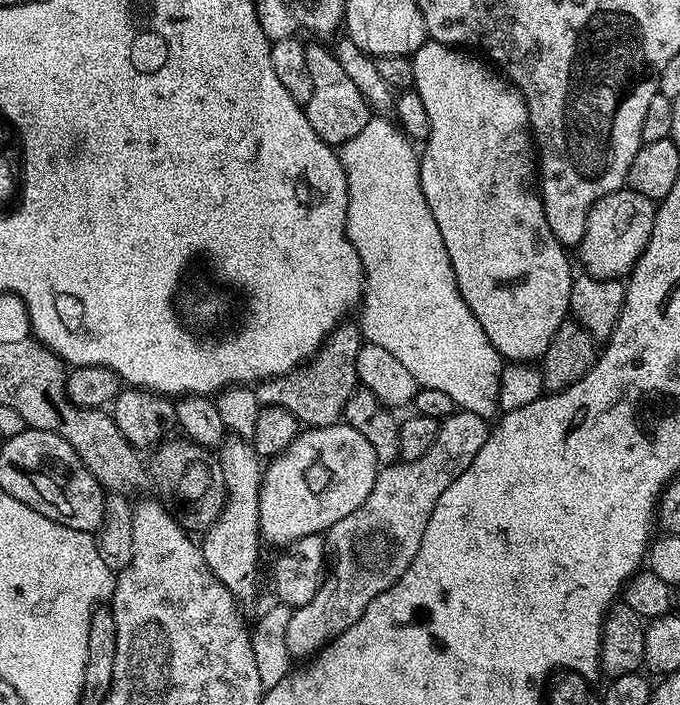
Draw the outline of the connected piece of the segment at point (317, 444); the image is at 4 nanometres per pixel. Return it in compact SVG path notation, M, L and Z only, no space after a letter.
M343 422L322 426L321 428L305 427L282 450L282 454L271 457L264 468L264 478L260 482L260 501L258 514L260 515L260 534L265 541L272 544L287 546L294 540L301 540L303 536L318 536L327 533L328 529L342 522L346 514L354 514L362 502L370 494L376 481L378 461L374 454L374 446L366 442L358 430Z

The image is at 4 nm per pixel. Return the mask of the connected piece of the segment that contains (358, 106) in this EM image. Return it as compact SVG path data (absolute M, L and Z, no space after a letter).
M312 42L305 47L306 66L310 70L310 82L312 93L306 105L308 121L314 126L314 134L322 138L322 142L333 146L339 146L350 142L354 134L362 131L362 126L372 119L374 113L362 98L362 90L350 82L346 70L342 70L342 62L338 62L335 51L331 47L323 48L323 43Z

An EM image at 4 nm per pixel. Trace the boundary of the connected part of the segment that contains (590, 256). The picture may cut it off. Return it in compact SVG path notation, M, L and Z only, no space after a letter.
M627 186L619 192L606 194L606 198L597 202L586 218L586 234L582 234L582 242L578 245L583 271L600 280L627 277L650 242L656 209L654 201Z

